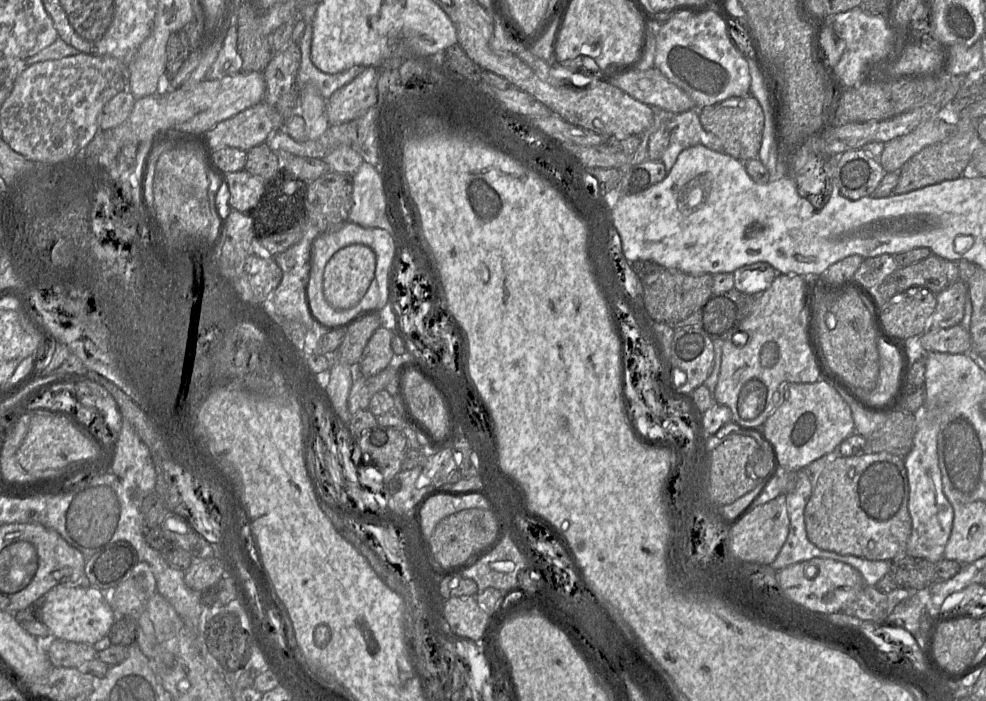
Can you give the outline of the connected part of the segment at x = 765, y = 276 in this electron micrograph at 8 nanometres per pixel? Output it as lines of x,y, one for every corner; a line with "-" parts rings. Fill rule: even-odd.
757,262
736,269
733,275
734,288
744,293
756,294
769,288
778,272
766,262

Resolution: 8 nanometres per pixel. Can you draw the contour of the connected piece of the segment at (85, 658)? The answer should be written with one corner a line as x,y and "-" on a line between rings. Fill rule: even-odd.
49,646
47,649
47,661
52,668
59,670
78,669
81,673
81,667
94,661
97,657
97,653
92,648
83,646

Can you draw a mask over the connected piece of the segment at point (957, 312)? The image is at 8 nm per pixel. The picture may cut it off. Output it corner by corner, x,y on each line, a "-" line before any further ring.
957,281
936,294
936,308
925,326
925,331
950,328
961,323
964,316
968,286

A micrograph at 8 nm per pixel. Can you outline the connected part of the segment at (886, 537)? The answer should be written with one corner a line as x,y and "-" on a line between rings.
881,451
837,456
821,472
804,510
808,539
819,549
871,561
892,561
906,554
912,530
908,510
909,485
903,457

